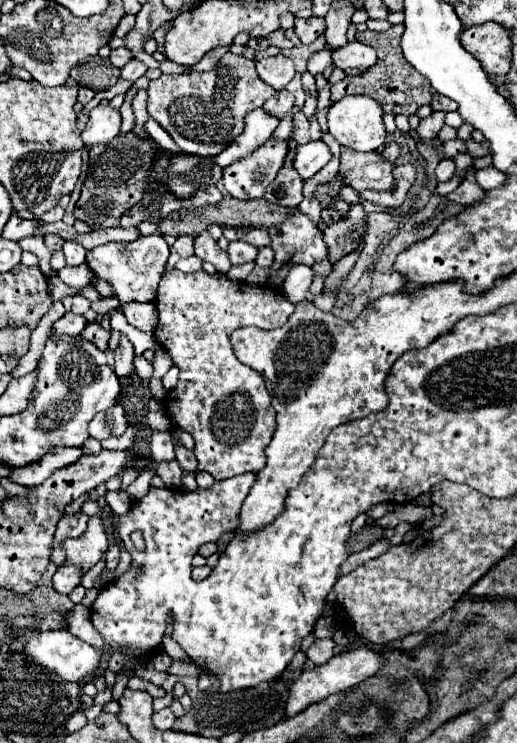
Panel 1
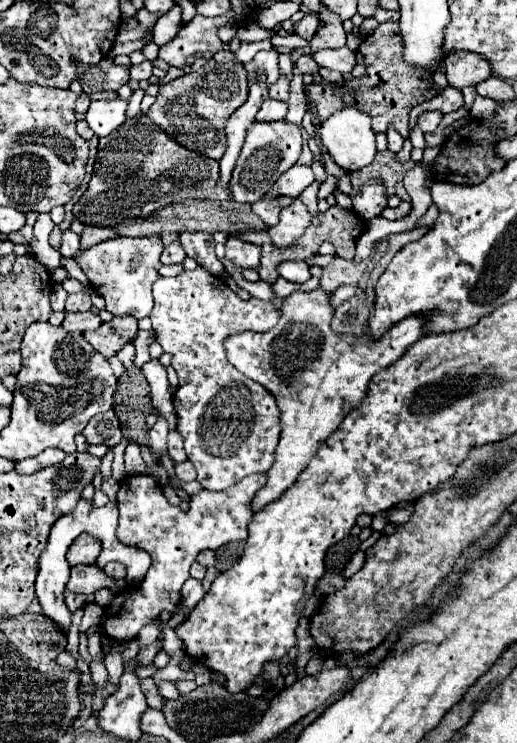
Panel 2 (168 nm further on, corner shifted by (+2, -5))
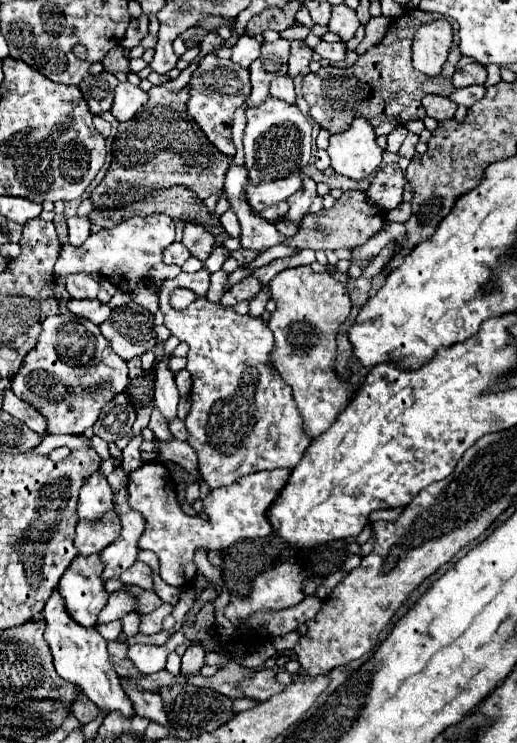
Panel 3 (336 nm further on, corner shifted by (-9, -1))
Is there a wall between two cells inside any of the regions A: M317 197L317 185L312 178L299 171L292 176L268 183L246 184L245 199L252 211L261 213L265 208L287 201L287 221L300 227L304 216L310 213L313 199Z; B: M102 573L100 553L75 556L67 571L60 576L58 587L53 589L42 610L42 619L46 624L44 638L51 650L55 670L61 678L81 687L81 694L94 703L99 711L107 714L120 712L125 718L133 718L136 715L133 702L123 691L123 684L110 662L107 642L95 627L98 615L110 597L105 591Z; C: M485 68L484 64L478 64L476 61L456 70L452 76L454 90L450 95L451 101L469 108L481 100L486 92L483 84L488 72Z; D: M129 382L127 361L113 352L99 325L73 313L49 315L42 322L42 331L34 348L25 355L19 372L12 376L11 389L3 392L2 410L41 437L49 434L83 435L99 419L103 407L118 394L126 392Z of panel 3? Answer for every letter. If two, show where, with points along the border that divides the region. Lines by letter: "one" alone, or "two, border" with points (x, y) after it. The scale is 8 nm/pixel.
A: two, border (304, 175), (302, 187), (285, 200)
B: two, border (58, 587), (58, 592), (62, 597), (67, 614), (83, 626), (92, 625), (94, 627)
C: two, border (482, 85), (474, 84), (454, 89)
D: two, border (9, 389), (26, 401), (45, 420), (46, 434)

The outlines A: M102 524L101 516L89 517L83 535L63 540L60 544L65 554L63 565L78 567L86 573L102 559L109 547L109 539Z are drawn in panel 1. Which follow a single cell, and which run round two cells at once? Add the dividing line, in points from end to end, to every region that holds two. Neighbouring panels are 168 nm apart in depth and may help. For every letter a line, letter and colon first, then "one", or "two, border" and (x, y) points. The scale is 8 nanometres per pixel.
A: one

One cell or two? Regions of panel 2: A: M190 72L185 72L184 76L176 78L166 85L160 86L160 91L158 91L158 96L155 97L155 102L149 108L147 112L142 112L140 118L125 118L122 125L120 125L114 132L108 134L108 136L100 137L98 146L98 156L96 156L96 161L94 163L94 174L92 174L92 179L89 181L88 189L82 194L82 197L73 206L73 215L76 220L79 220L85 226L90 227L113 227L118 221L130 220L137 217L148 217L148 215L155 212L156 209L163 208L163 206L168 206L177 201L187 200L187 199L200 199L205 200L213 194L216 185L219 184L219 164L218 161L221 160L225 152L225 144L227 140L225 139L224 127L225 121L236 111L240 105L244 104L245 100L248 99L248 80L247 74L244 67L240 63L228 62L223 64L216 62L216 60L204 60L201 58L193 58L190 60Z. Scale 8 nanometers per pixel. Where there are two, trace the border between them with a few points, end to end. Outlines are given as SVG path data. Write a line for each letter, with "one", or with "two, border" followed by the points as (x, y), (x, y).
A: two, border (147, 112), (149, 118), (162, 127), (178, 143), (208, 155), (217, 161)

